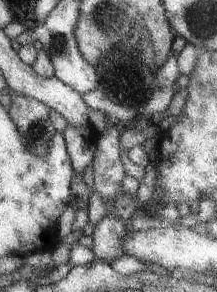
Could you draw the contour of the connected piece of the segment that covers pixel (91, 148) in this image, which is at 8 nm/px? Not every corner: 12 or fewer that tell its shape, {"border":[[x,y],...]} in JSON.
{"border":[[90,123],[63,137],[74,172],[93,163],[100,137]]}

